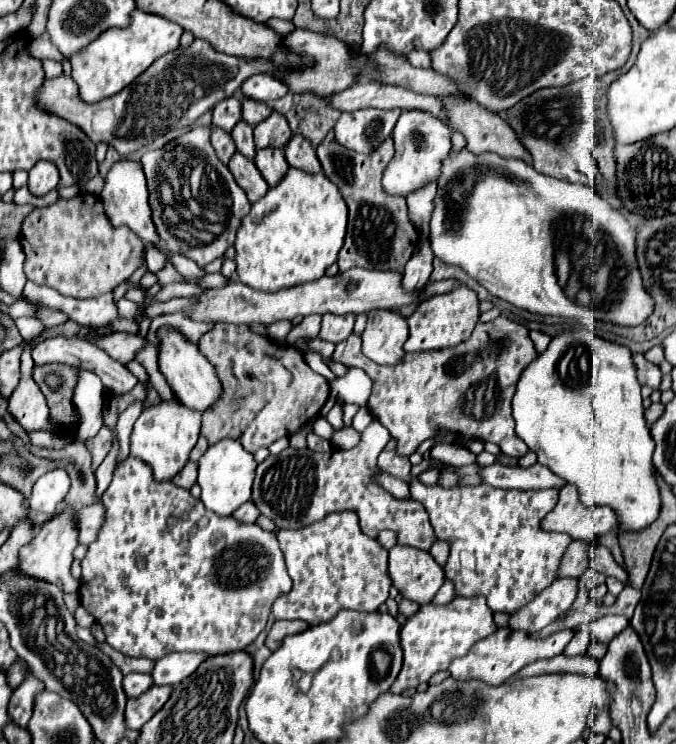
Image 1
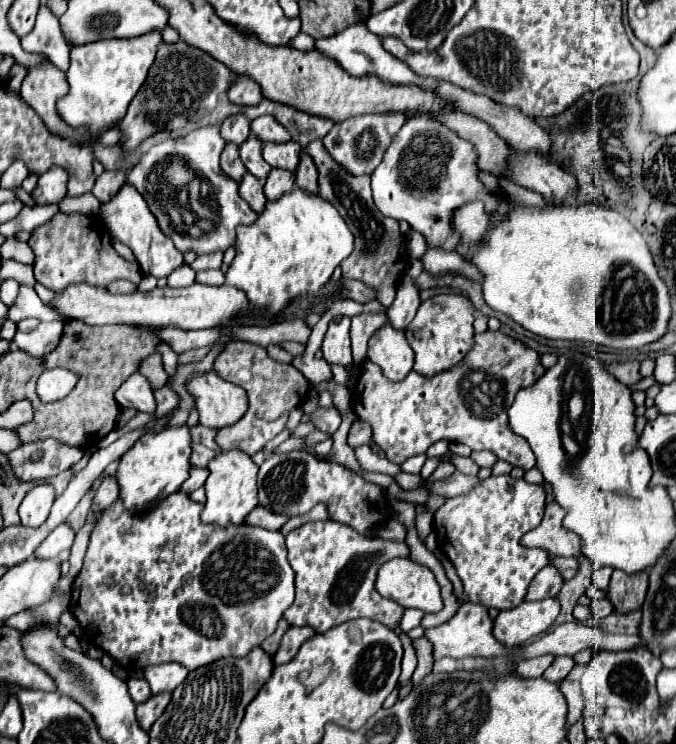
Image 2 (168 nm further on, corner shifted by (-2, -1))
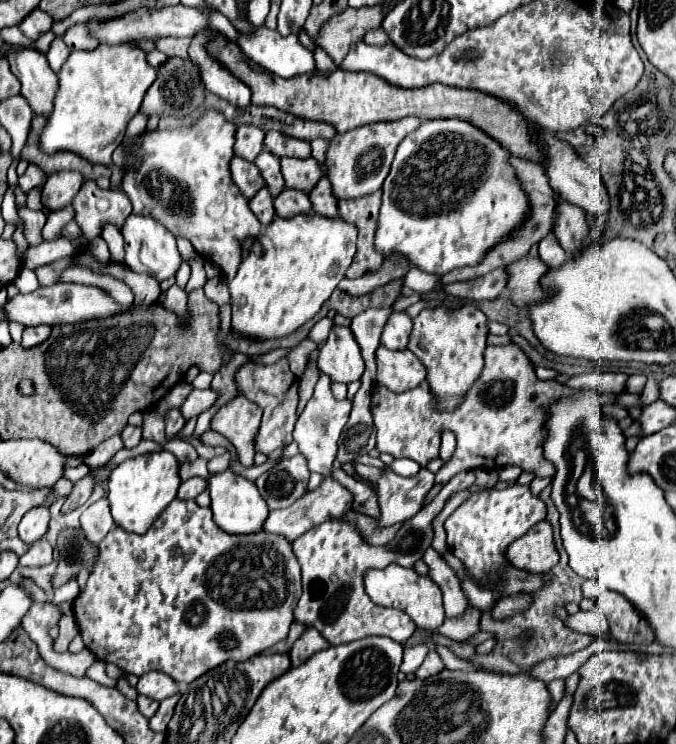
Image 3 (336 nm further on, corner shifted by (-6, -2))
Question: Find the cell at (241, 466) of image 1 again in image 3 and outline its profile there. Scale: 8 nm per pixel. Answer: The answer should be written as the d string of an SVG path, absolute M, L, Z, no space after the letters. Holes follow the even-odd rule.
M225 470L221 474L211 476L209 480L209 492L211 492L211 510L215 524L225 530L227 534L253 534L261 532L265 518L269 516L269 508L265 500L261 498L255 482L233 474L231 470Z

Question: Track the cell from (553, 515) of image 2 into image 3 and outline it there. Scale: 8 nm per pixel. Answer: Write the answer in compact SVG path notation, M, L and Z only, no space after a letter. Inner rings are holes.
M543 520L533 526L529 534L509 544L509 552L505 556L509 558L509 564L519 570L549 572L559 562L551 524Z

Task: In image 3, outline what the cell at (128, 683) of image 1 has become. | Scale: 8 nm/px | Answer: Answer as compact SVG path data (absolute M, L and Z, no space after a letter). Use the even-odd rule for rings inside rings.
M139 696L139 698L137 698L137 706L139 706L139 710L141 710L141 714L143 714L145 718L151 718L151 716L157 712L159 702L153 700L153 698L147 698L147 696Z

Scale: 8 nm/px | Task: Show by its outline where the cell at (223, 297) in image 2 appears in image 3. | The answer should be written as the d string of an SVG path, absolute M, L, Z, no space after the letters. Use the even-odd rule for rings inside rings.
M57 282L55 286L49 286L49 288L37 288L35 292L31 294L17 294L13 300L7 300L5 306L1 306L3 312L5 312L5 320L7 322L19 322L23 326L39 326L39 324L49 324L49 326L55 326L55 324L73 324L73 322L85 322L85 320L93 320L93 318L107 318L111 314L117 314L117 312L123 312L123 310L133 310L135 306L131 308L123 308L121 304L117 304L105 290L101 288L95 288L95 286L83 286L83 284L63 284L63 282Z

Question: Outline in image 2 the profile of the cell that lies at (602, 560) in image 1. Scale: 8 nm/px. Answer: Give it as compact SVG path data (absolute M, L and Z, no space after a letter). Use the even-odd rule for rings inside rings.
M553 557L551 565L555 565L561 571L561 575L565 577L565 581L573 579L577 575L577 571L579 571L577 557Z

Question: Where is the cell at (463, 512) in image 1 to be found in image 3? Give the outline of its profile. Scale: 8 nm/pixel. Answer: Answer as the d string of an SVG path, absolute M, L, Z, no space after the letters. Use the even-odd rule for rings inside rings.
M513 484L505 490L485 490L475 492L463 506L459 506L447 520L445 520L445 532L447 532L447 546L451 554L455 554L469 574L473 578L489 576L491 572L503 570L507 564L505 550L507 546L527 534L529 528L533 528L537 522L545 520L547 508L545 502L531 494L529 486Z

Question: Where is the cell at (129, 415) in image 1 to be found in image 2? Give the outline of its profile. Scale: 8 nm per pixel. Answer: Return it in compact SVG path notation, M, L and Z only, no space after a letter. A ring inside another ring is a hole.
M103 475L99 489L95 491L95 499L93 499L93 507L103 511L105 507L109 507L113 503L113 499L119 497L119 485L117 485L117 477L115 475Z

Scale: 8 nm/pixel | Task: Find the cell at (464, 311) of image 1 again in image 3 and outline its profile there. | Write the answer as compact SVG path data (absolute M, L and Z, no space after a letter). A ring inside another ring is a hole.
M465 304L457 310L425 308L417 318L413 318L409 350L427 368L429 388L437 396L435 410L455 410L465 400L469 386L473 386L481 376L487 334L487 316L475 304Z

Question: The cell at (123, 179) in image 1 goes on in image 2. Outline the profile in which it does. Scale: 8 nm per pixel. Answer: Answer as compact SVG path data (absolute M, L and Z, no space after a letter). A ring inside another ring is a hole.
M125 183L113 197L111 201L103 203L99 209L99 215L103 217L105 225L109 227L111 235L125 243L127 247L133 249L139 267L143 269L143 273L151 273L155 277L167 277L169 273L173 273L173 269L179 269L185 261L183 261L183 253L179 253L173 245L173 241L161 233L153 213L149 211L145 199L141 197L141 193L137 189L133 189L133 185Z

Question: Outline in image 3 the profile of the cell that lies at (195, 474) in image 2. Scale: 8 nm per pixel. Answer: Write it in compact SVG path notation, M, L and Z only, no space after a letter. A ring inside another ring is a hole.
M189 478L187 482L183 482L183 484L179 486L177 498L179 498L179 500L193 500L193 498L197 498L205 488L207 488L205 478Z

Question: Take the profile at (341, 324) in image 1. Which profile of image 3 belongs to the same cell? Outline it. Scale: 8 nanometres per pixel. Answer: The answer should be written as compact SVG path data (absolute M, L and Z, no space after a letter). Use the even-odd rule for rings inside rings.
M335 326L327 342L319 350L319 368L331 378L331 382L351 384L363 376L365 362L361 358L359 344L353 332L343 326Z

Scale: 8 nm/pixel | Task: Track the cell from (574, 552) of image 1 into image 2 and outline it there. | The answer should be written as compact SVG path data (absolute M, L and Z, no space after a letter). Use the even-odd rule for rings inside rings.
M547 565L533 579L533 585L529 587L527 601L535 601L535 599L539 601L539 599L545 599L545 597L555 597L561 591L563 583L565 583L565 579L561 577L561 573L551 569L551 565Z

